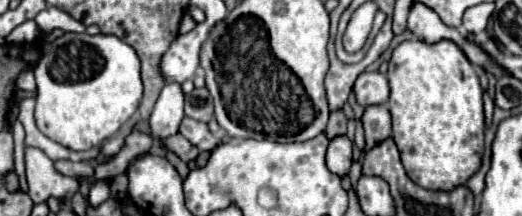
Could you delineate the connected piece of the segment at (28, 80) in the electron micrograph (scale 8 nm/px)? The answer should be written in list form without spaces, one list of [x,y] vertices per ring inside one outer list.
[[[26,69],[20,73],[16,85],[22,89],[22,91],[34,91],[36,89],[36,83],[34,83],[34,75],[32,75],[32,69]]]

